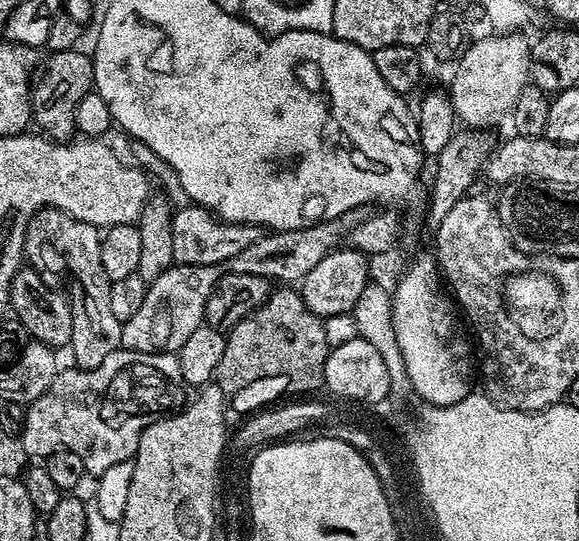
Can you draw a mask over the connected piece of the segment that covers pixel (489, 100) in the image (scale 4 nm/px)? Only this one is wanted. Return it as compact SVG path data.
M515 30L505 34L490 34L494 36L486 36L483 40L475 39L470 47L466 49L464 55L458 57L454 72L454 81L448 87L448 95L450 101L454 103L454 114L459 121L462 120L467 129L470 130L486 130L491 126L497 116L504 117L513 109L520 92L524 90L526 84L531 83L530 79L530 45L529 39L522 37L521 31Z

